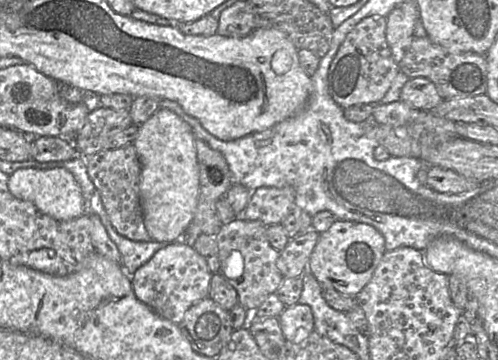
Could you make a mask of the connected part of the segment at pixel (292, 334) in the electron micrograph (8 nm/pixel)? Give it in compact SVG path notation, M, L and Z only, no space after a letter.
M295 304L285 307L278 317L285 339L297 343L314 331L311 308L306 304Z

